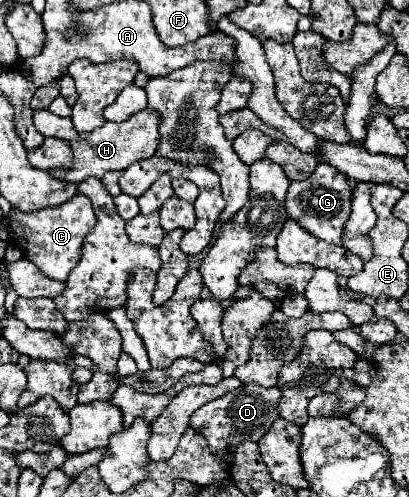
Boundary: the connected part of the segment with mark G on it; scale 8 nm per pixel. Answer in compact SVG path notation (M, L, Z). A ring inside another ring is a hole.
M318 163L314 173L306 181L290 183L290 189L286 193L288 215L318 239L338 245L342 245L340 237L342 237L344 221L348 221L350 201L352 201L352 189L348 189L348 177L332 169L332 165L328 163Z

